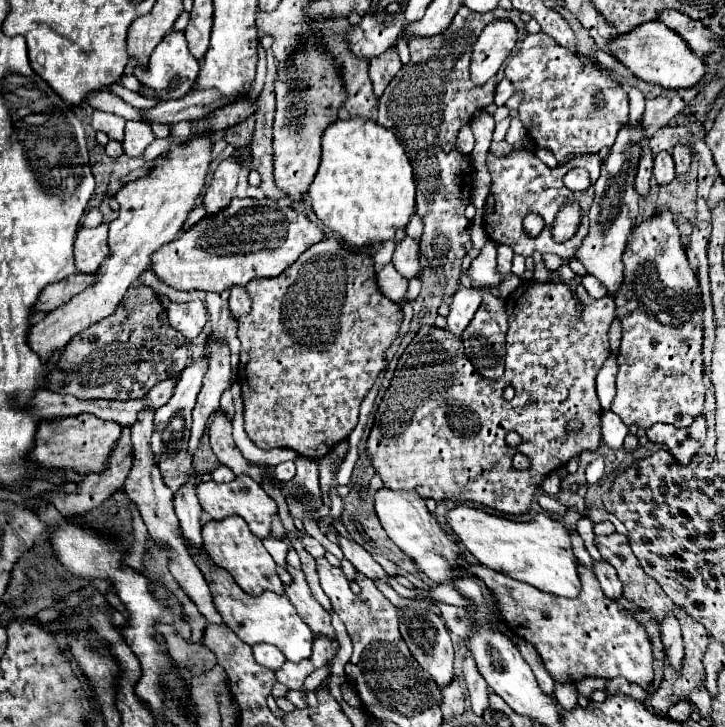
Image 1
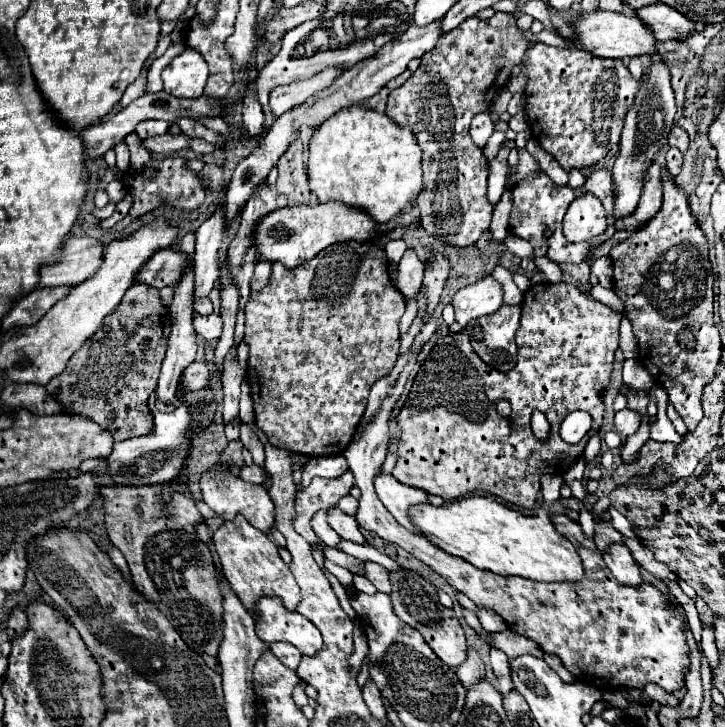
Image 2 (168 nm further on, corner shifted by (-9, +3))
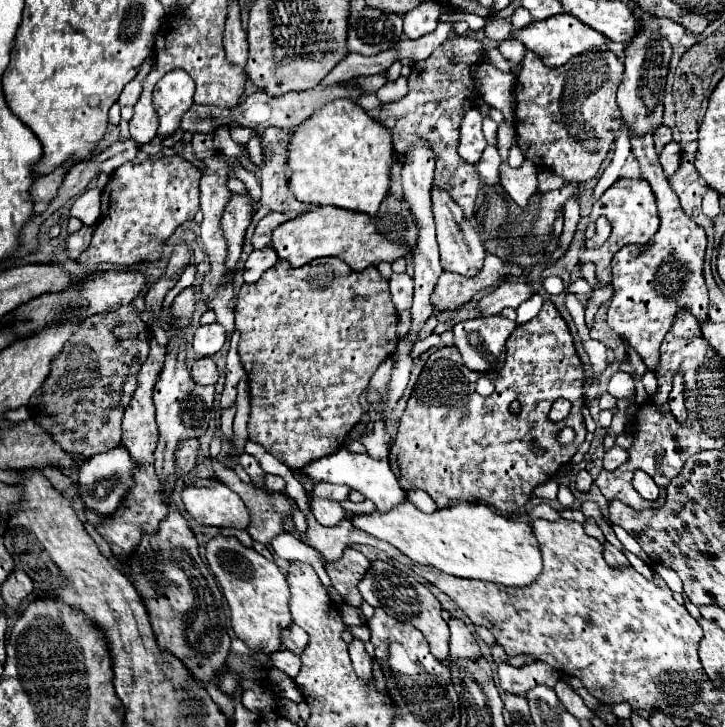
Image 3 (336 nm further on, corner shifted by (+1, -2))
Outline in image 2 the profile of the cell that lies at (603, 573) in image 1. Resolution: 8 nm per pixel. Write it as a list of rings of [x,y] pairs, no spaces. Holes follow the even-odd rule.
[[[613,544],[603,554],[607,568],[613,572],[613,576],[623,584],[639,584],[641,582],[641,568],[631,556],[629,548],[625,544]]]

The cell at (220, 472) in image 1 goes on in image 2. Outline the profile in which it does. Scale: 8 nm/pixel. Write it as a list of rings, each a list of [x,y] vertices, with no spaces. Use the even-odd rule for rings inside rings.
[[[253,464],[253,466],[241,468],[239,470],[239,478],[245,480],[245,482],[251,482],[251,484],[265,484],[265,480],[269,478],[269,474],[263,468],[259,468],[259,466]]]

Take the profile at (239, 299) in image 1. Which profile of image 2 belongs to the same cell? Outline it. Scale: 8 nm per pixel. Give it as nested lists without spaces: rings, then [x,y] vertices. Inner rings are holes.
[[[267,260],[257,262],[255,272],[253,272],[253,278],[251,278],[251,290],[253,292],[259,292],[267,284],[269,276],[271,276],[271,262],[267,262]]]

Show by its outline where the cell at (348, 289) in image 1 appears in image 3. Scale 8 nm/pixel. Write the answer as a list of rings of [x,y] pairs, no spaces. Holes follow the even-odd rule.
[[[329,257],[329,259],[319,259],[327,263],[307,263],[299,269],[289,269],[285,263],[275,263],[271,269],[267,269],[261,279],[253,285],[243,285],[239,295],[237,295],[237,307],[235,307],[235,329],[239,331],[239,357],[243,363],[243,369],[249,377],[249,393],[251,393],[251,415],[249,415],[249,439],[263,445],[267,453],[271,453],[275,459],[285,463],[289,469],[297,471],[303,469],[307,463],[327,457],[335,453],[337,449],[343,447],[349,431],[359,423],[363,407],[359,403],[361,393],[367,389],[375,369],[383,359],[387,359],[393,349],[397,347],[397,335],[395,335],[395,325],[397,325],[397,309],[391,303],[391,293],[387,279],[379,275],[375,265],[369,265],[363,271],[353,271],[345,261],[339,257]]]

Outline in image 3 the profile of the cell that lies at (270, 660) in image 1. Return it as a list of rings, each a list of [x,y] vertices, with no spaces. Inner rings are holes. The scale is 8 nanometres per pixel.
[[[287,649],[271,653],[271,663],[273,663],[277,669],[285,671],[289,677],[295,677],[295,675],[299,673],[299,667],[301,667],[299,655],[295,655],[295,653],[287,651]]]

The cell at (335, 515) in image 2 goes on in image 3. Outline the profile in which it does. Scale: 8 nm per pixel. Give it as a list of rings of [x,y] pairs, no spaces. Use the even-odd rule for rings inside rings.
[[[317,499],[317,501],[311,503],[311,511],[313,511],[315,519],[325,527],[333,527],[345,517],[345,511],[341,509],[341,505],[337,501]]]

